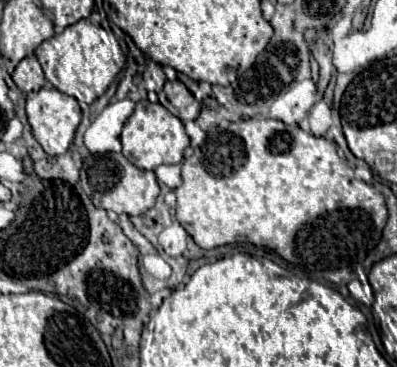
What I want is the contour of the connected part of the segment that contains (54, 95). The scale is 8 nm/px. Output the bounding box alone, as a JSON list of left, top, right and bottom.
[26,85,80,157]

